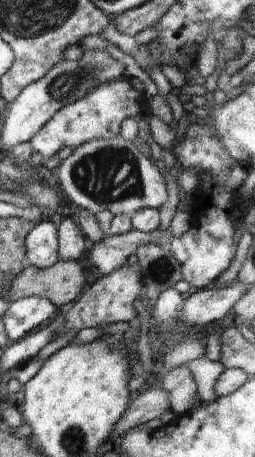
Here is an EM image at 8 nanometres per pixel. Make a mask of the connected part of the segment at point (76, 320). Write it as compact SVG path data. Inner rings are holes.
M125 263L114 273L100 276L94 283L90 284L88 291L80 295L80 299L72 305L72 309L66 312L66 321L63 331L59 335L65 334L70 328L78 331L85 327L98 327L104 323L137 323L138 314L134 308L134 301L142 296L141 271L138 264L130 265Z

